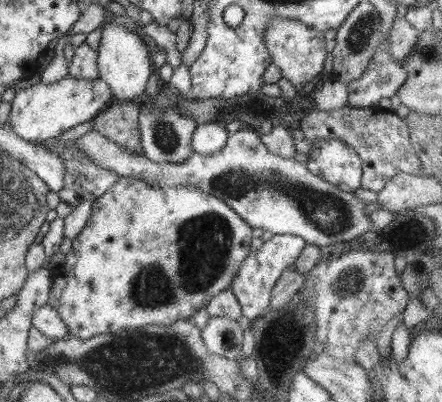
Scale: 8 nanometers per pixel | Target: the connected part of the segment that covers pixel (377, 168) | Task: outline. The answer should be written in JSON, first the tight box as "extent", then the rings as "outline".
{"extent":[300,108,422,192],"outline":[[[312,108],[306,112],[300,122],[302,136],[310,144],[316,145],[318,140],[342,140],[350,146],[361,160],[363,175],[361,187],[366,190],[380,192],[386,182],[398,172],[407,172],[415,175],[422,174],[420,171],[420,161],[411,146],[408,127],[405,119],[391,110],[382,108],[344,108],[332,109],[328,111]]]}

